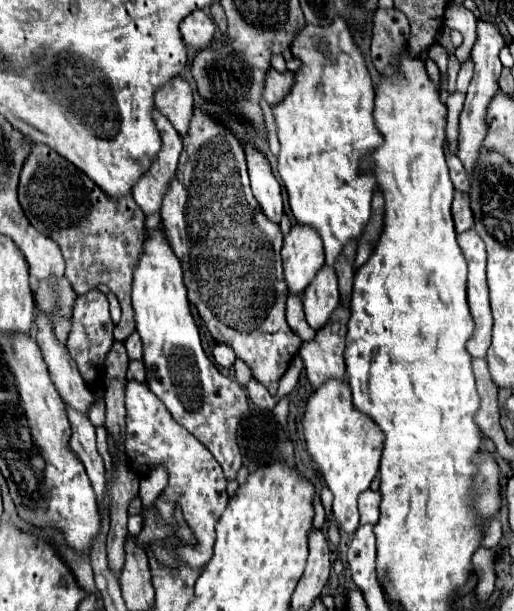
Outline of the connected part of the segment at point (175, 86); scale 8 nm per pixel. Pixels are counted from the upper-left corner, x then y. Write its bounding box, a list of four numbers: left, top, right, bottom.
[155,78,193,134]

